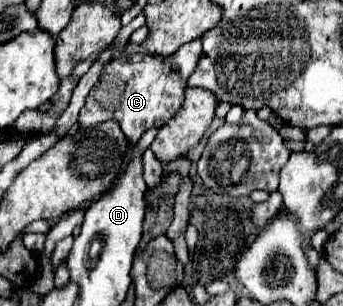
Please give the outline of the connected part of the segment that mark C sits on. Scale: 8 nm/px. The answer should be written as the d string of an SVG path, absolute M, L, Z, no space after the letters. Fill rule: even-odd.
M196 38L178 48L168 58L148 54L134 54L130 58L122 56L116 60L112 58L102 70L100 80L90 90L86 104L80 110L78 124L81 128L90 128L106 120L116 120L124 136L128 136L128 142L136 144L148 128L164 124L180 110L184 102L184 88L188 76L194 72L198 64L200 50L202 42Z

